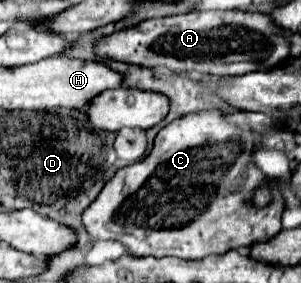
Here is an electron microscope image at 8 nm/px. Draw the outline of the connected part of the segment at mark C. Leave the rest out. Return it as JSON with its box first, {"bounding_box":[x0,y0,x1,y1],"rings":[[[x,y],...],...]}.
{"bounding_box":[82,110,282,260],"rings":[[[206,110],[186,114],[164,126],[144,160],[120,168],[112,180],[104,184],[96,200],[82,212],[82,226],[90,240],[120,242],[130,256],[176,256],[182,260],[202,260],[210,254],[226,254],[228,250],[270,240],[282,230],[282,204],[270,208],[246,208],[242,200],[266,180],[266,176],[252,164],[252,146],[256,134],[250,128],[226,124],[220,110]]]}

